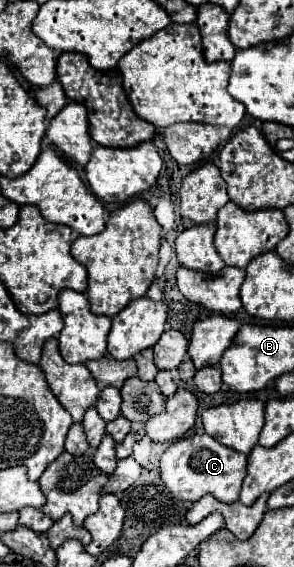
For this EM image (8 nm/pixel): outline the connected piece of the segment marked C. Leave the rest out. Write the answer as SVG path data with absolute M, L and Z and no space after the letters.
M192 434L172 442L160 456L160 478L170 494L178 500L196 502L204 494L212 494L222 502L238 500L242 480L246 476L246 454L230 450L208 434Z

